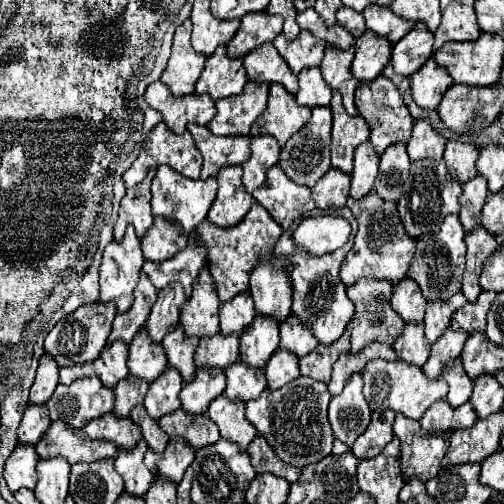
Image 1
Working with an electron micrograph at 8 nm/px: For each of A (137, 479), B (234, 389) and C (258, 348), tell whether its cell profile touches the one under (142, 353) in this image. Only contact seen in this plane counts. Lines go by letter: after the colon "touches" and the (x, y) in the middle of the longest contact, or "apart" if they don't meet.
A: apart
B: apart
C: apart

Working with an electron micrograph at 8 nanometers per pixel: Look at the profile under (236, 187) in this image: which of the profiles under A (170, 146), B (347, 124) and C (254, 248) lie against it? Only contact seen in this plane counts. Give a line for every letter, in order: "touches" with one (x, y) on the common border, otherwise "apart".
A: apart
B: apart
C: touches (234, 224)

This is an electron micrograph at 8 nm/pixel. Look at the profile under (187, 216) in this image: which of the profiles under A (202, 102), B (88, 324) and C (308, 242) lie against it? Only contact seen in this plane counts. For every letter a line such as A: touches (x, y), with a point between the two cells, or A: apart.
A: apart
B: apart
C: apart

